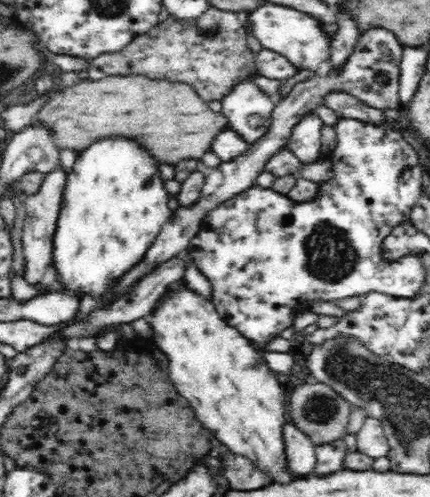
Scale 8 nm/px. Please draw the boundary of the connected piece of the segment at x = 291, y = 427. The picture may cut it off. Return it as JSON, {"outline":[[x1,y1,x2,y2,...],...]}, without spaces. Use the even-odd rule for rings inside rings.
{"outline":[[289,421,285,425,285,444,287,444,287,456,289,456,289,466,291,466,291,481,299,477,306,477,309,471,313,471,316,462,316,446,303,429,297,426,296,421]]}

